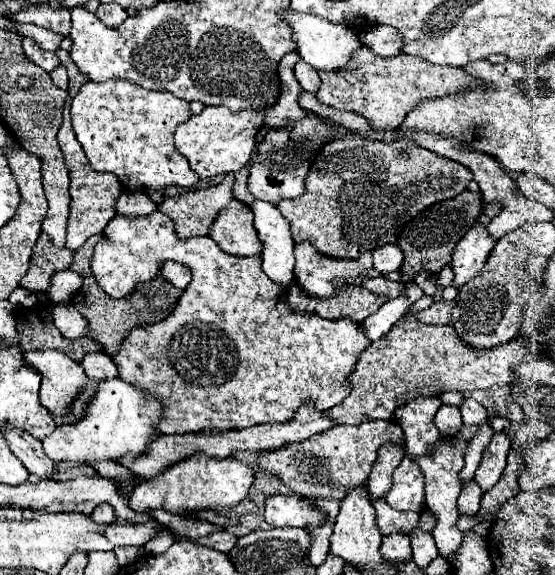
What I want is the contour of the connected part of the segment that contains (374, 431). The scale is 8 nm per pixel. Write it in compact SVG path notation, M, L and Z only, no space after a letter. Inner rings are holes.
M394 419L388 421L366 421L360 425L338 425L320 437L312 437L312 441L304 441L300 445L288 445L274 453L258 459L260 467L278 475L280 481L290 487L296 495L308 499L342 499L350 487L364 485L370 475L370 469L376 461L376 451L382 443L394 441L402 443L402 429Z

